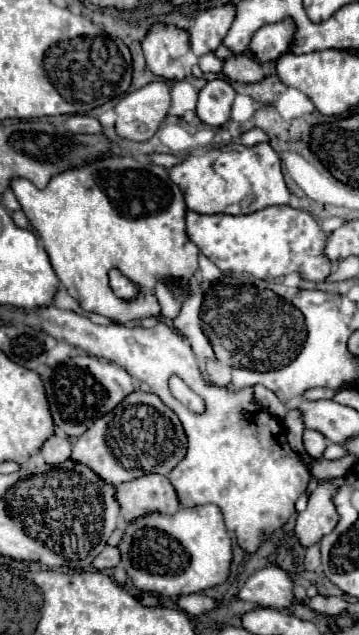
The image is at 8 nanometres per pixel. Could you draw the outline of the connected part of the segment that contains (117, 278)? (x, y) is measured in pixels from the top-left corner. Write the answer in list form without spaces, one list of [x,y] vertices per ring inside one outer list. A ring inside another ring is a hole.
[[[113,268],[109,272],[109,286],[113,290],[113,294],[121,300],[127,300],[127,302],[133,302],[137,296],[139,296],[139,288],[125,276],[121,274],[117,268]]]

